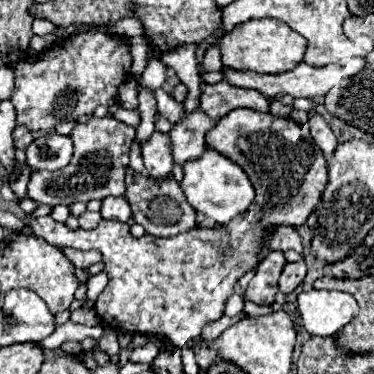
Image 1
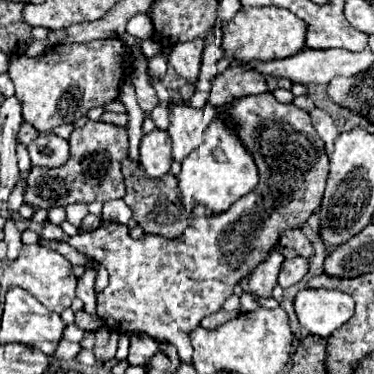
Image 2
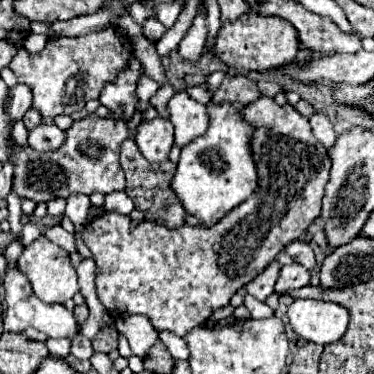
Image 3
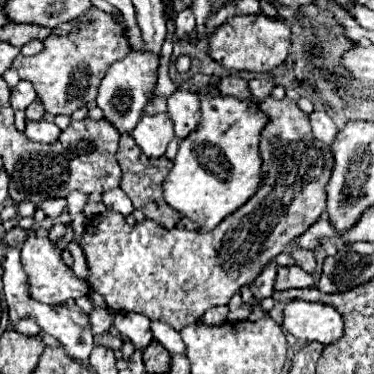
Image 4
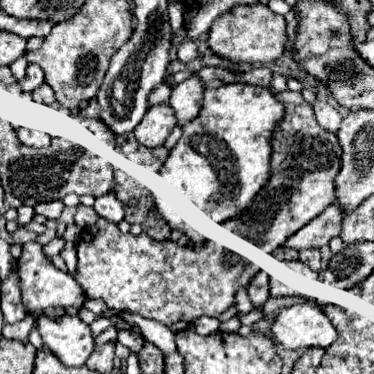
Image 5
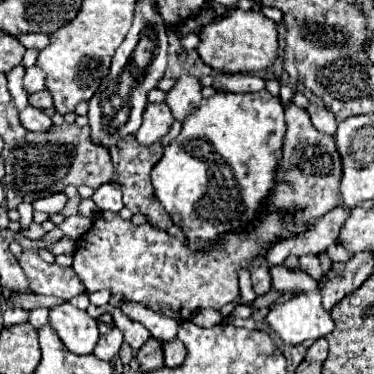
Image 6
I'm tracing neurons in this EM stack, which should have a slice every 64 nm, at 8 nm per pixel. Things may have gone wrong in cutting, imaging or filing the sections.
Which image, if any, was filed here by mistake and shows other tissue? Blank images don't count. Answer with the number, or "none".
none

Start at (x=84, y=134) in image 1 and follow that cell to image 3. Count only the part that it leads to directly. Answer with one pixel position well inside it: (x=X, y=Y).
(x=90, y=163)

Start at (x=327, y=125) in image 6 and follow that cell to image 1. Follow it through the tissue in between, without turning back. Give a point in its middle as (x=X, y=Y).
(x=323, y=135)

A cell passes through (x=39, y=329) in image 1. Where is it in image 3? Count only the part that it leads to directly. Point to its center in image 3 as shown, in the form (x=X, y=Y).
(x=24, y=310)

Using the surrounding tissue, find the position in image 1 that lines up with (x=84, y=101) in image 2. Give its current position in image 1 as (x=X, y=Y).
(x=83, y=98)

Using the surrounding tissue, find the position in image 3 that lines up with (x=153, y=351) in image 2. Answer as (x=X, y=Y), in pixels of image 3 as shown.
(x=155, y=343)

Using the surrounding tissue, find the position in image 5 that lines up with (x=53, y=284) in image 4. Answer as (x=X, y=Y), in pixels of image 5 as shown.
(x=50, y=291)

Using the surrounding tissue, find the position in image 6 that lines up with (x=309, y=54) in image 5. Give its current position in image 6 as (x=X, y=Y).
(x=306, y=59)

